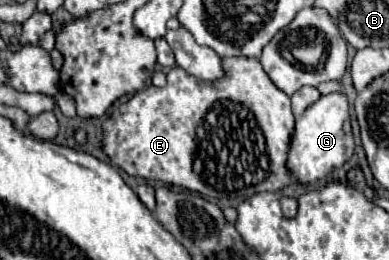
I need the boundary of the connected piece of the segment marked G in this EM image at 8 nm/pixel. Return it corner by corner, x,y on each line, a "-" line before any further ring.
345,94
321,96
313,106
305,110
301,120
295,120
295,132
289,144
287,168
295,182
313,184
325,180
335,168
341,168
353,156
353,134
351,118

